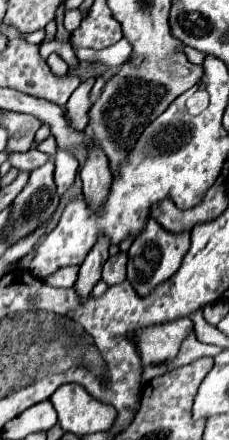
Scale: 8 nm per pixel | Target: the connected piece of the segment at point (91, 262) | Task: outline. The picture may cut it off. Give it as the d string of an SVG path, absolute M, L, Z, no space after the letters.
M100 235L100 239L96 241L96 245L92 247L92 251L88 253L86 261L80 267L78 273L78 281L76 281L76 291L80 291L80 297L90 297L90 291L94 287L94 283L100 279L100 271L104 261L108 259L108 235Z

